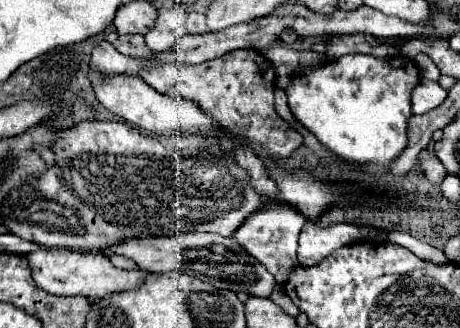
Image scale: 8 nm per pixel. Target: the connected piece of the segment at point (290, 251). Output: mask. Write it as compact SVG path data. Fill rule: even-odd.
M272 203L262 207L258 213L252 213L244 225L234 233L234 239L252 255L258 257L258 261L262 261L262 265L266 265L266 269L274 275L278 285L284 285L290 277L290 269L296 269L298 257L296 257L296 249L298 249L298 235L302 225L306 223L306 217L300 215L294 207L290 205L282 205L282 203Z

